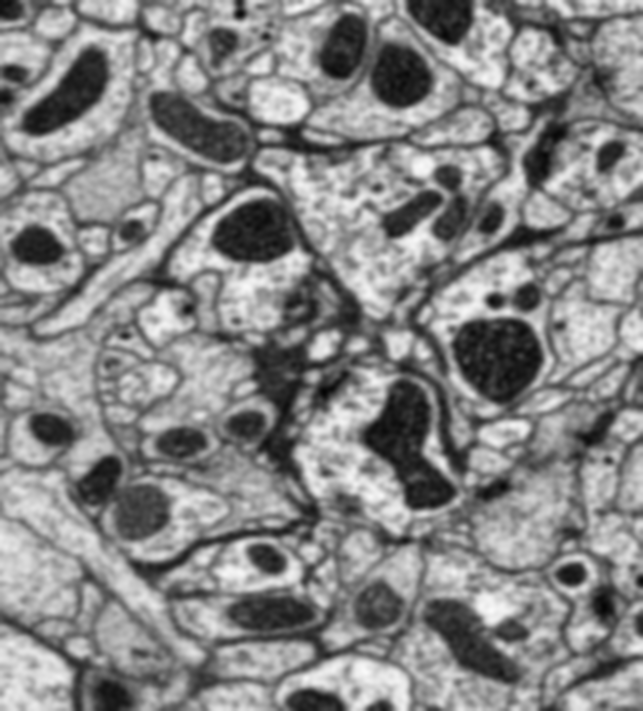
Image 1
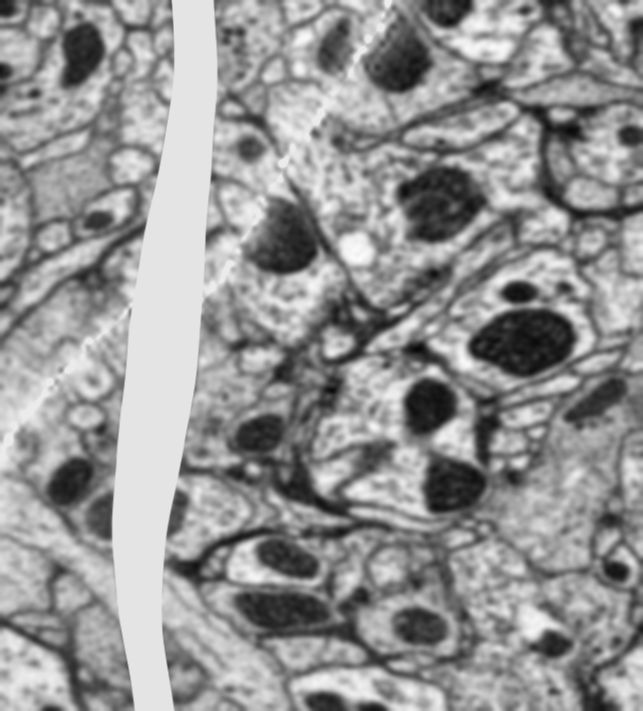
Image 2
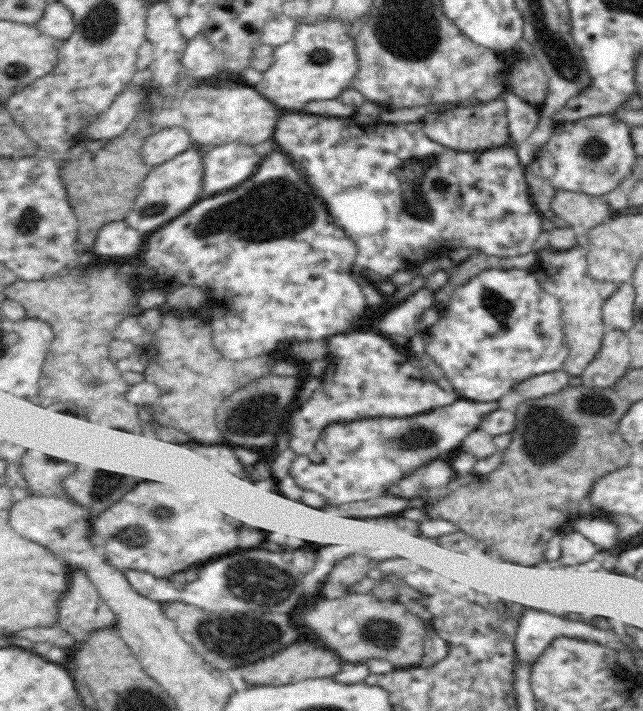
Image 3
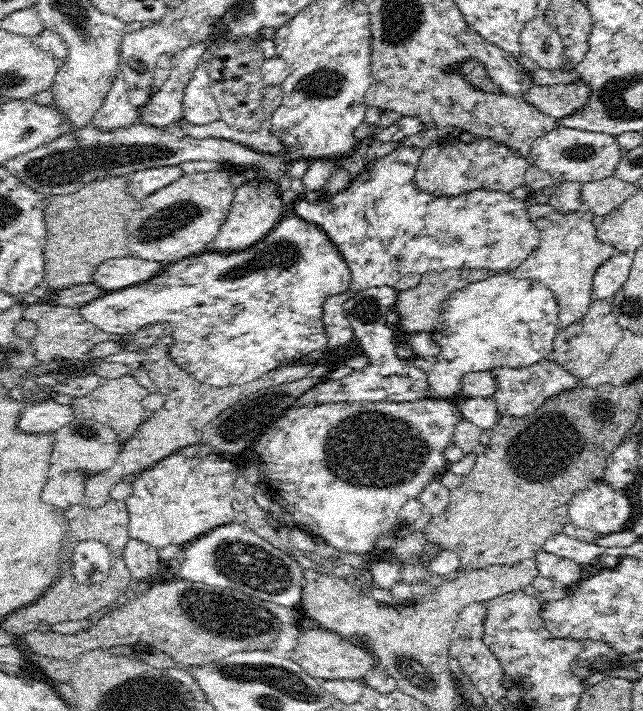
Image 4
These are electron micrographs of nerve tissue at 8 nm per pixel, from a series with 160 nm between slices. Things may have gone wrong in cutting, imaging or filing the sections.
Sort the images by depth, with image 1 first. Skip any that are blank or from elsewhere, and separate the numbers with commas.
1, 2, 3, 4

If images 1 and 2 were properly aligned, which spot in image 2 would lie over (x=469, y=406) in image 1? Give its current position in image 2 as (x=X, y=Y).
(x=492, y=392)

